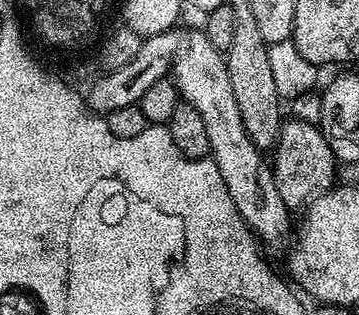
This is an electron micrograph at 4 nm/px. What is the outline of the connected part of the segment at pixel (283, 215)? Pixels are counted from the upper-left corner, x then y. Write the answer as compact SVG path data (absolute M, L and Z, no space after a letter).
M199 30L192 35L189 34L185 49L175 65L172 66L172 77L175 86L179 90L182 101L190 104L202 116L205 125L205 132L208 133L210 144L210 158L217 164L218 171L221 172L221 178L226 184L230 199L233 200L237 212L245 220L250 229L257 235L260 243L275 246L285 237L291 226L291 211L288 209L281 194L277 190L274 171L270 165L263 160L264 155L259 151L245 132L241 121L241 114L238 111L237 100L234 99L233 86L229 81L227 62L222 51L213 48L204 31Z

